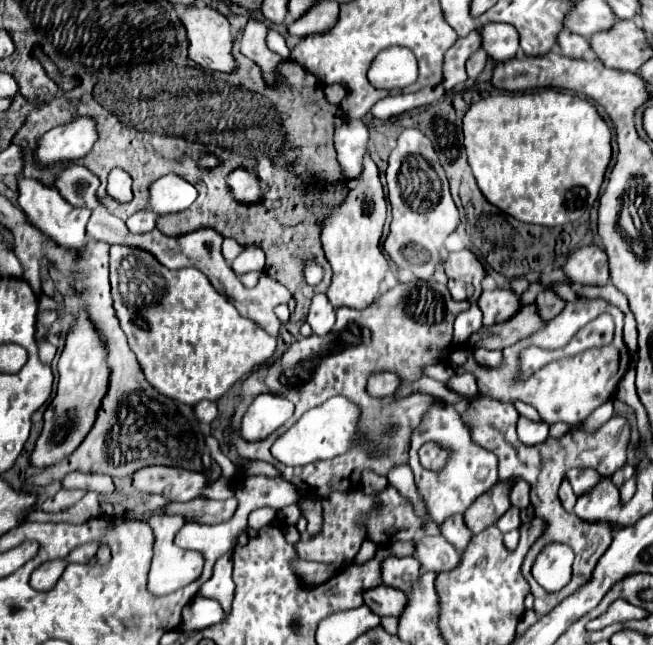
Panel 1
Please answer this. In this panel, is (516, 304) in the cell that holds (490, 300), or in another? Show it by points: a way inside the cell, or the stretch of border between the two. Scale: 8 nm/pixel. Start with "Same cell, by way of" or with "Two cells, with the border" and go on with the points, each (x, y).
Same cell, by way of (492, 297)

